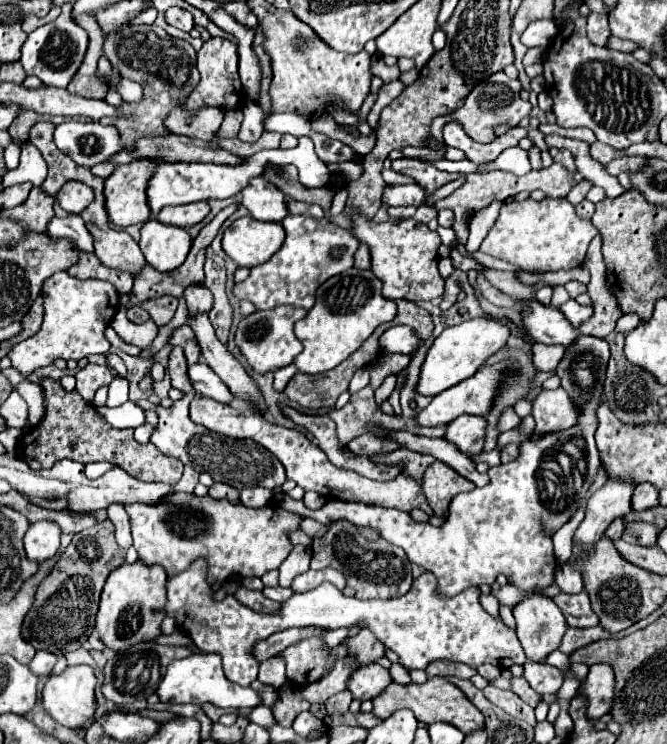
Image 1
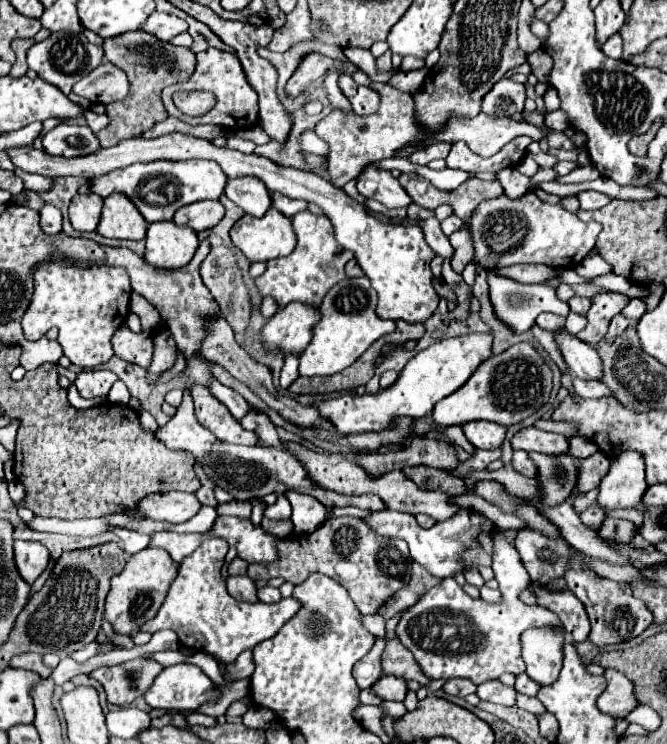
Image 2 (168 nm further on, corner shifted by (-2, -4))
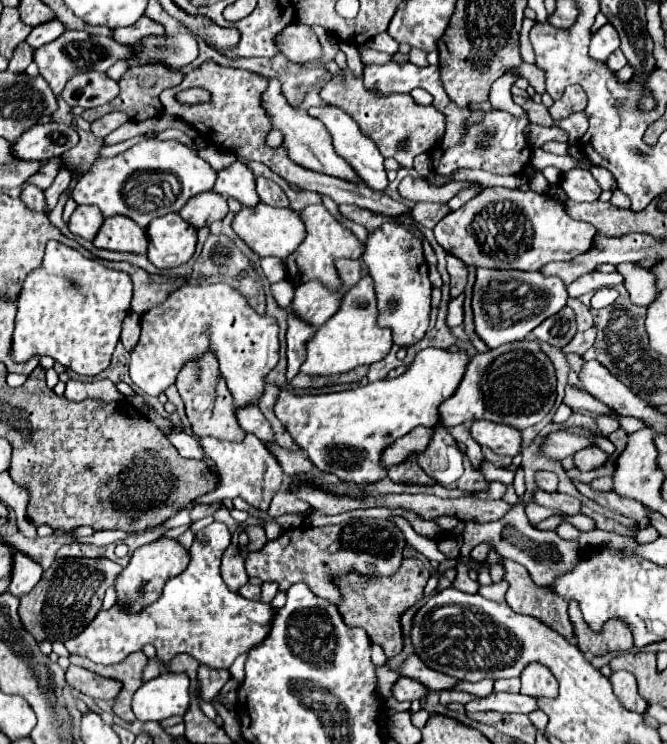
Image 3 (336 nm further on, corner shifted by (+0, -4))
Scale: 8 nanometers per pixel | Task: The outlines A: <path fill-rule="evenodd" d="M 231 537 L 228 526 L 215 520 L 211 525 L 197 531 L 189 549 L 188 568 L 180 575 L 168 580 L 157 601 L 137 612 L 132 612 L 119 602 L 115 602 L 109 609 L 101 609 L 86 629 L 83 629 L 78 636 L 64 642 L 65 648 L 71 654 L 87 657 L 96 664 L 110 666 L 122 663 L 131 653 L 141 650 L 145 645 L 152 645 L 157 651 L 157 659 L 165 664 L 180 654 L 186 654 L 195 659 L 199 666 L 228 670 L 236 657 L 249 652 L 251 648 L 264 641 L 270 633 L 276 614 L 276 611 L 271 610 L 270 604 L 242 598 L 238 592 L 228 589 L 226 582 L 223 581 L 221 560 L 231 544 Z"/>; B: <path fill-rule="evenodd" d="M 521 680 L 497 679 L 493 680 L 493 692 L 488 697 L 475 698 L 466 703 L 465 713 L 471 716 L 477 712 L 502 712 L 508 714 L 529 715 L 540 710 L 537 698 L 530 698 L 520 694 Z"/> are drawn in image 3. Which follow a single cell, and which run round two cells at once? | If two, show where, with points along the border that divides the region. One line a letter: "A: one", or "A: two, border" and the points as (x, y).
A: one
B: two, border (492, 692), (506, 691), (519, 692)

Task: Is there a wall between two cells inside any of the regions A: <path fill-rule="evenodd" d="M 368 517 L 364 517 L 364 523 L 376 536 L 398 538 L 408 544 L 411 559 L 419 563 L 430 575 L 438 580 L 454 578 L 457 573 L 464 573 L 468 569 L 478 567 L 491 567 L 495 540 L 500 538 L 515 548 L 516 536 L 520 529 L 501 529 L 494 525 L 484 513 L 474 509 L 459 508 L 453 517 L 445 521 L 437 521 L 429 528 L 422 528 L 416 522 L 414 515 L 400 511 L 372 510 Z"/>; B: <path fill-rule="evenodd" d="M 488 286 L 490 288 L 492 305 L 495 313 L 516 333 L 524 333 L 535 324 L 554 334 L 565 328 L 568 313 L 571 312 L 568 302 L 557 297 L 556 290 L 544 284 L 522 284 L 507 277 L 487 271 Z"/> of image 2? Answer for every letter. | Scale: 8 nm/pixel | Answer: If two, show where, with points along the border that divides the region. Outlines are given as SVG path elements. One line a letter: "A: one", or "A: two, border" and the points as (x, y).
A: one
B: two, border (565, 317), (553, 312), (543, 311), (535, 319), (535, 323)

